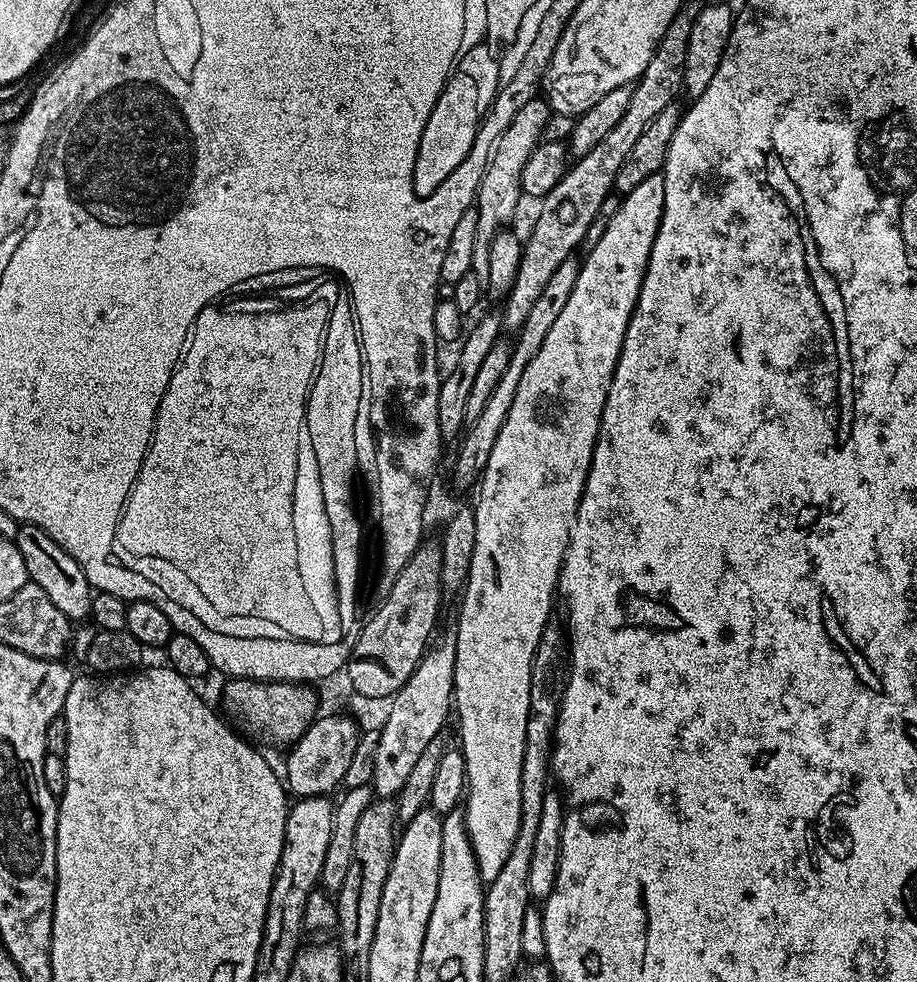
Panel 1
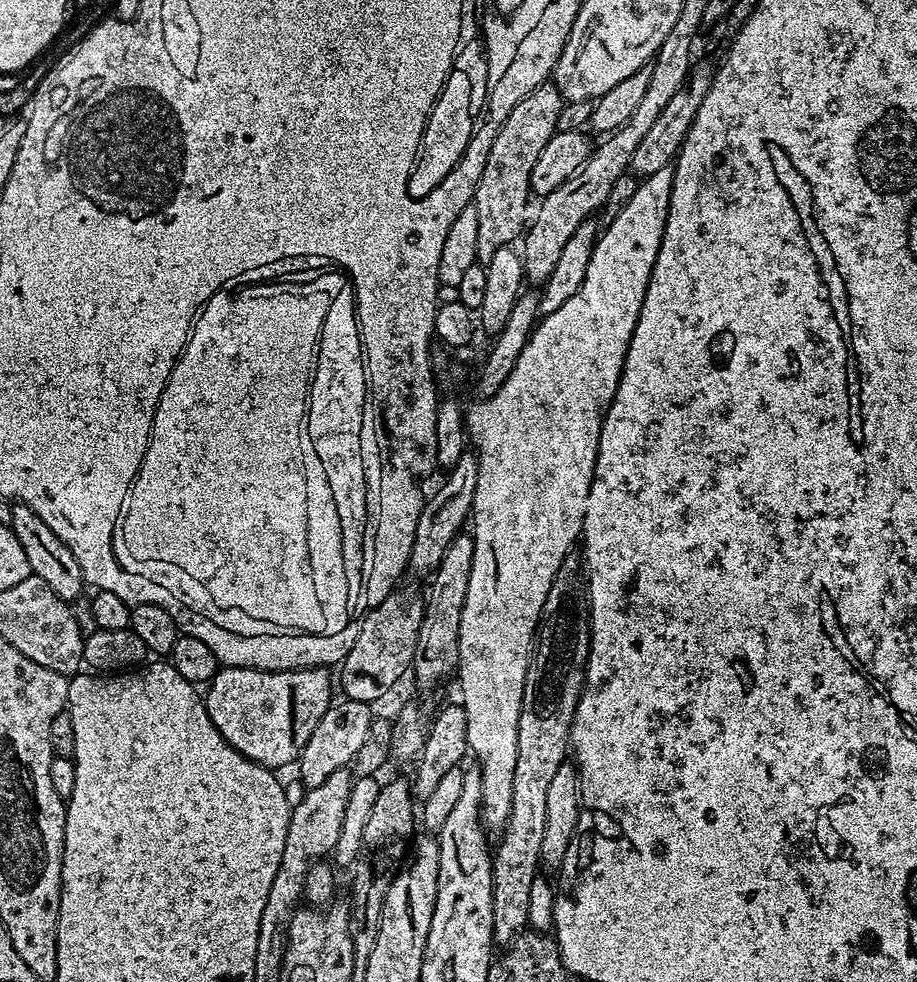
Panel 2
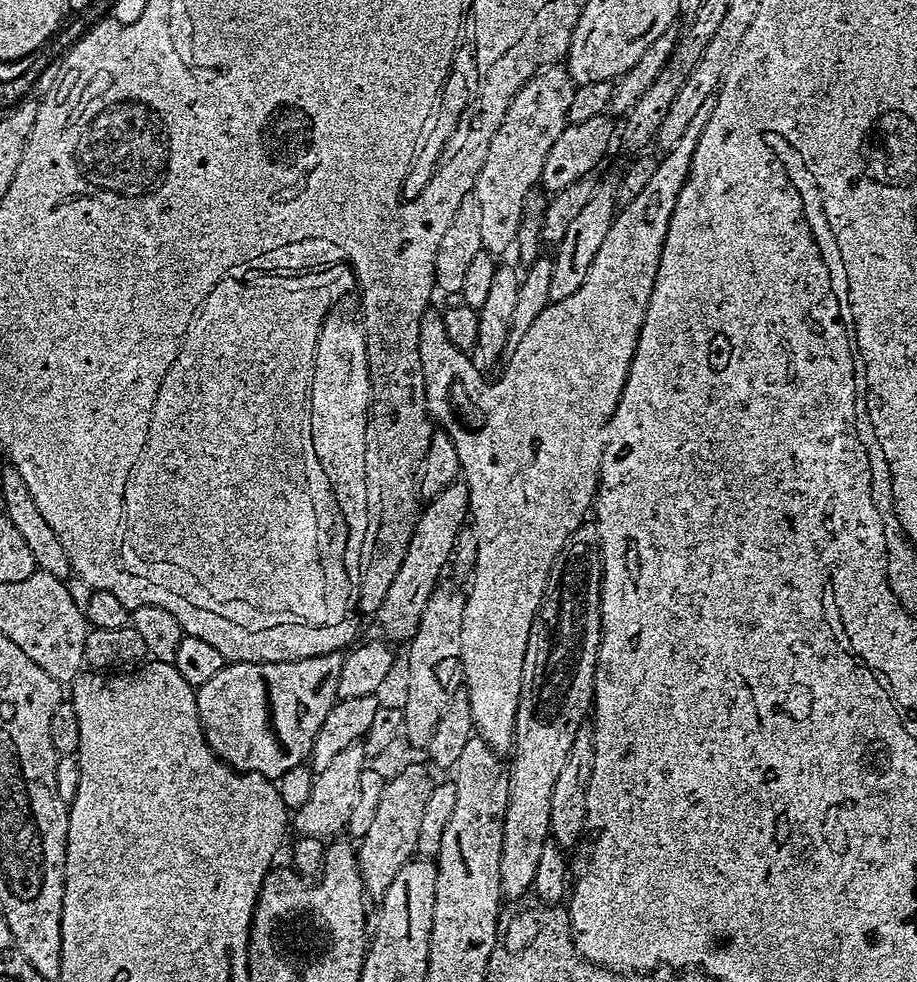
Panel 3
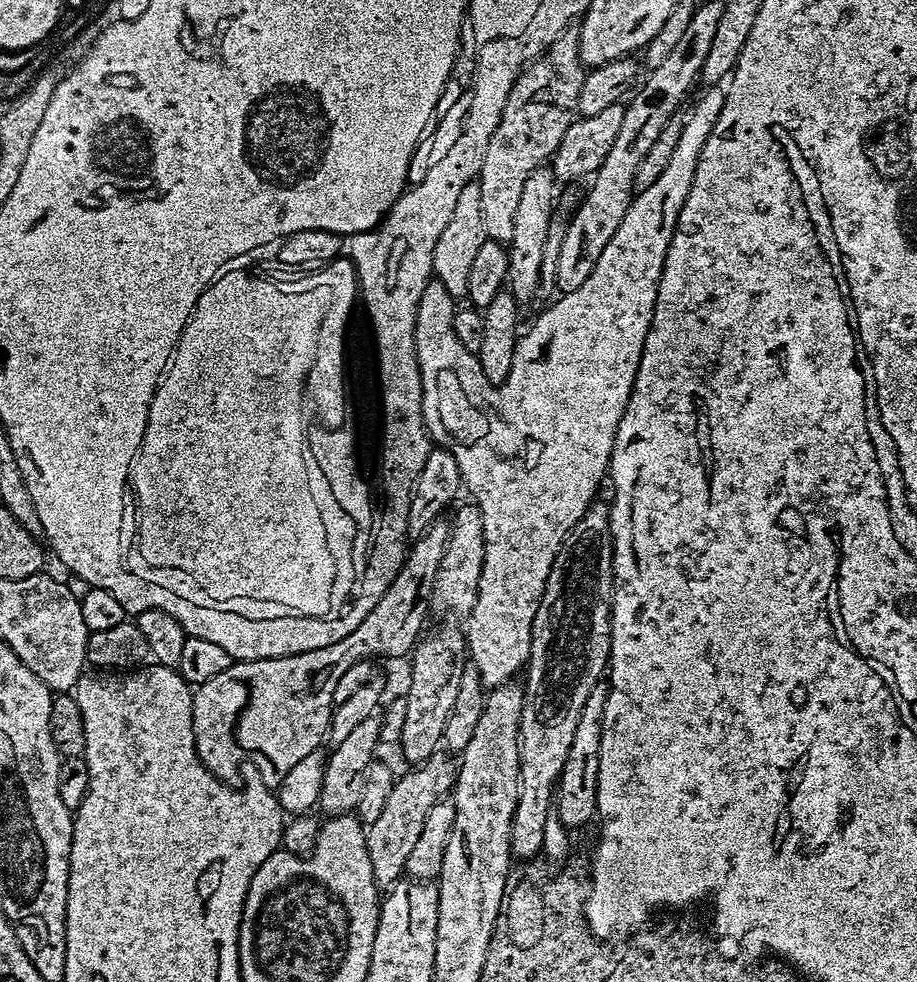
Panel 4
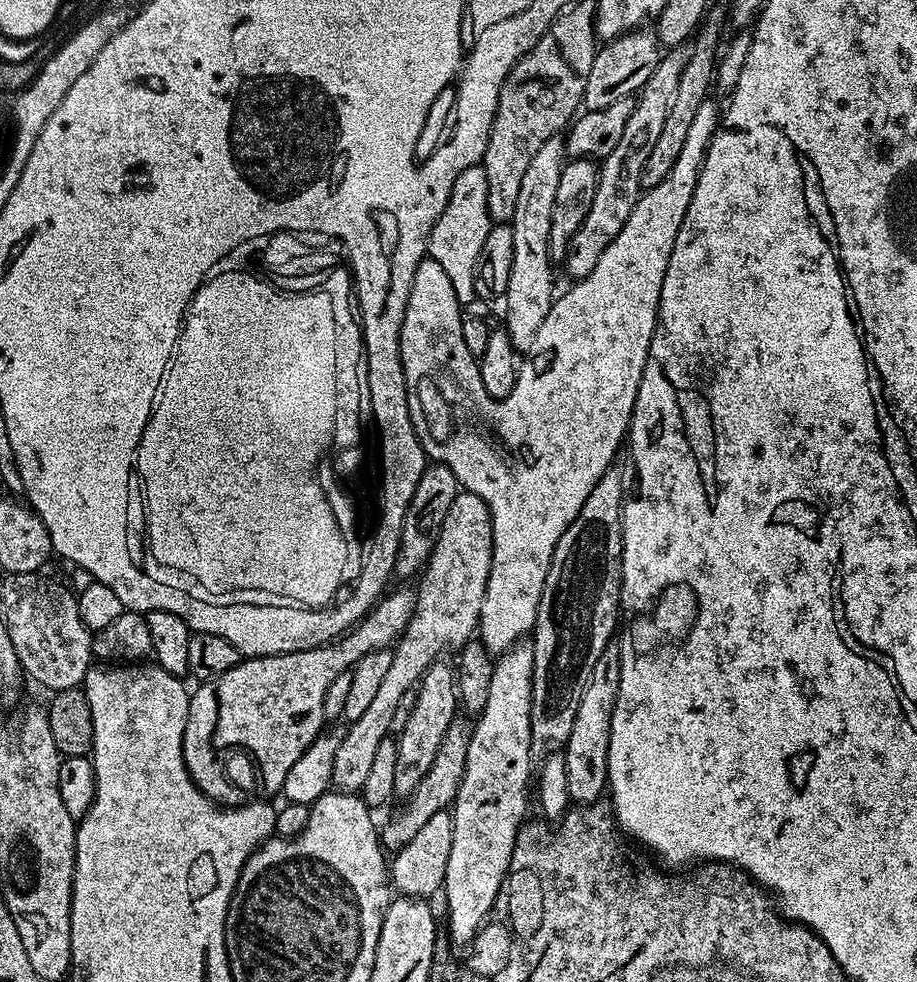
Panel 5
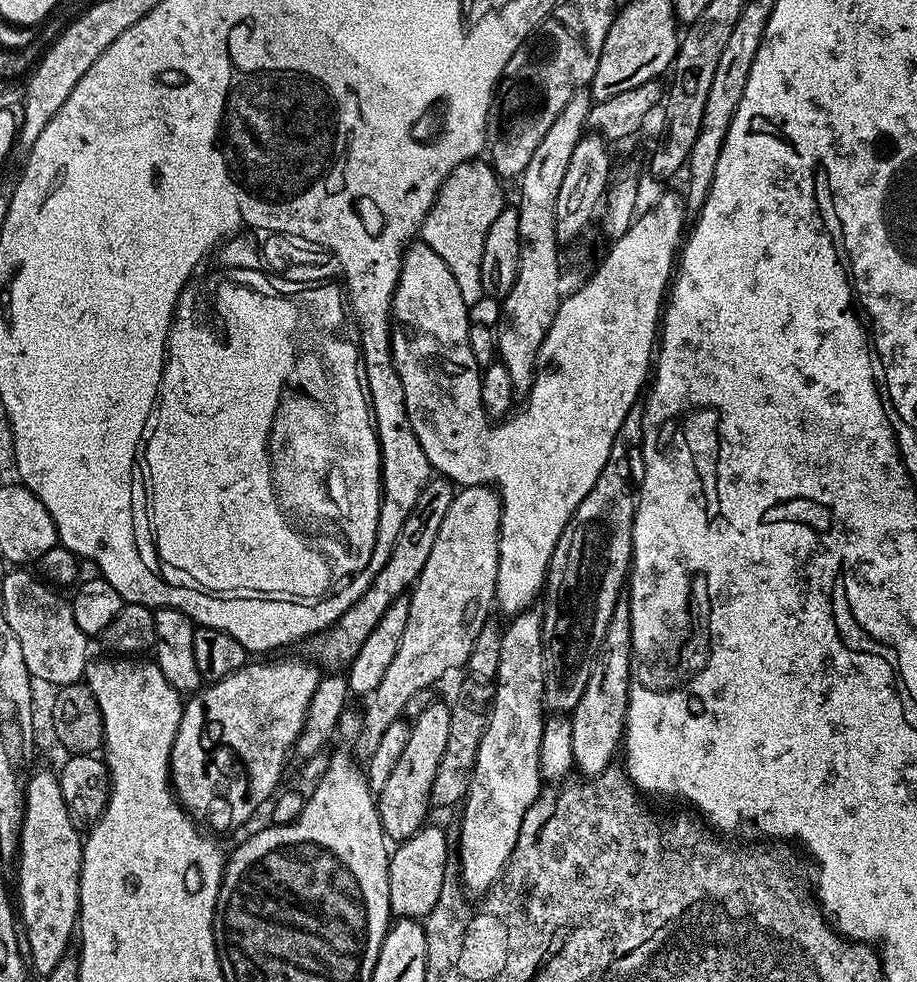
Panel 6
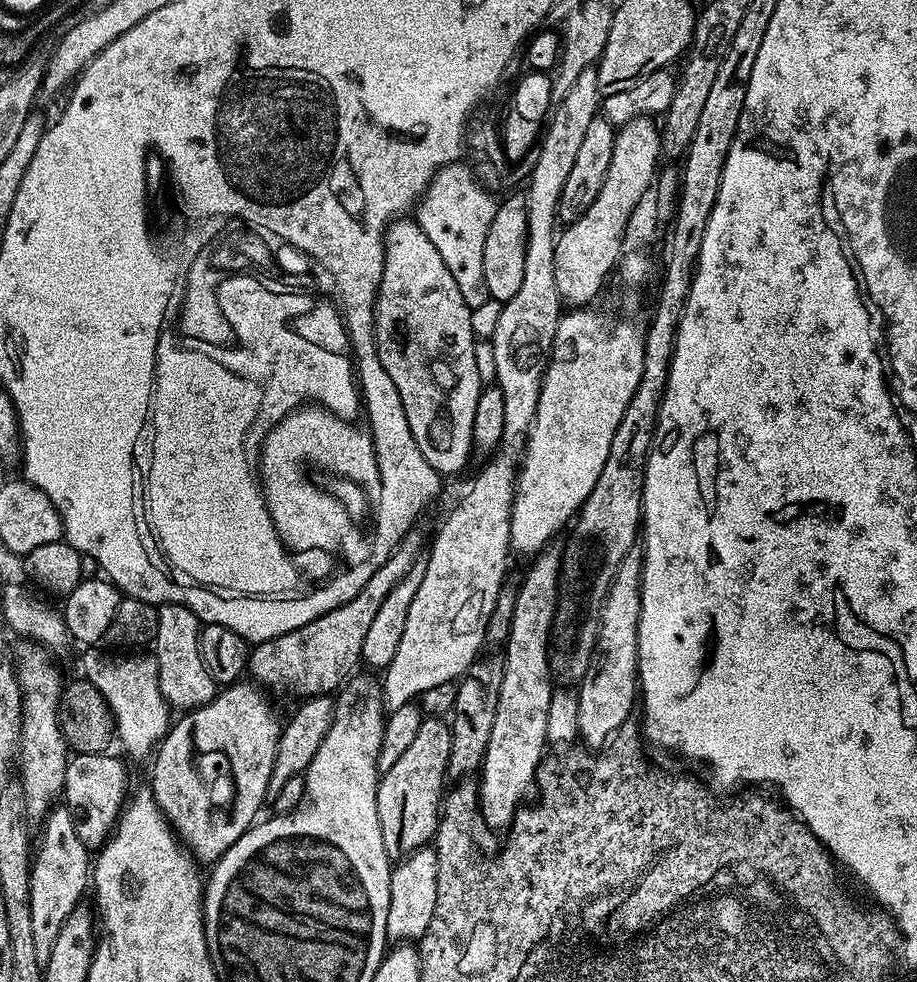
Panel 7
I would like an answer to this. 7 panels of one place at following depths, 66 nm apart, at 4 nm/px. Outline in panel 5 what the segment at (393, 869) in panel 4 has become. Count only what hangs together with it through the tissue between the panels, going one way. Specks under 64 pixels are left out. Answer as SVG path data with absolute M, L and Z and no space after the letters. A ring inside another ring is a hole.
M456 715L446 730L446 738L442 738L442 746L438 746L438 754L434 754L434 762L430 762L430 770L426 770L426 778L418 782L411 796L403 801L404 804L388 820L388 825L379 829L380 843L385 849L395 850L406 846L423 824L434 814L451 809L456 803L458 786L462 786L462 774L466 774L466 750L470 750L470 738L473 725L463 720L463 715Z

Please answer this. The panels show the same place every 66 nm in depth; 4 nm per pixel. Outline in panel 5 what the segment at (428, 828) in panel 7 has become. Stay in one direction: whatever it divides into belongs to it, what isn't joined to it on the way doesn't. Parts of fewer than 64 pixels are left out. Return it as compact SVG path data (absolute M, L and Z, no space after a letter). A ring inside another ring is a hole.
M437 662L424 671L424 676L417 687L417 701L414 710L406 718L406 726L398 734L396 753L398 767L394 770L394 790L396 796L407 798L426 778L426 770L430 770L430 762L434 762L434 754L438 754L438 746L442 746L442 738L446 738L446 730L452 719L458 715L458 689L456 677L451 663Z

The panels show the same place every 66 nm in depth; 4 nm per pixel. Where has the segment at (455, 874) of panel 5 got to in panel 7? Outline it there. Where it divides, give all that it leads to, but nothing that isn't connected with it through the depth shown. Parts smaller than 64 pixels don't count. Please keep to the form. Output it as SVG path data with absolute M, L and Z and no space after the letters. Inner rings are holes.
M548 546L531 561L532 564L519 581L518 602L514 602L514 622L510 622L510 634L502 648L504 673L502 690L498 694L498 710L494 714L494 730L490 730L490 742L484 752L484 763L478 769L478 816L492 828L507 829L518 809L525 803L524 795L533 791L536 783L536 769L546 752L546 710L550 710L550 698L554 691L552 671L548 665L548 649L552 635L552 623L556 617L556 599L560 589L559 547Z

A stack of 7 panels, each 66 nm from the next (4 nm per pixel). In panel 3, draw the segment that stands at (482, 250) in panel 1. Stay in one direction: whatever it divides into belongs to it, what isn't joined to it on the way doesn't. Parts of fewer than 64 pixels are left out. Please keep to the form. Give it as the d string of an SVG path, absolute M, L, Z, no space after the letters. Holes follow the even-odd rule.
M545 66L535 72L514 94L506 110L506 118L490 138L486 162L476 179L474 201L481 215L482 248L493 258L513 251L518 226L524 217L524 204L540 183L542 162L550 154L550 146L558 142L558 134L568 125L568 111L576 88L567 67Z

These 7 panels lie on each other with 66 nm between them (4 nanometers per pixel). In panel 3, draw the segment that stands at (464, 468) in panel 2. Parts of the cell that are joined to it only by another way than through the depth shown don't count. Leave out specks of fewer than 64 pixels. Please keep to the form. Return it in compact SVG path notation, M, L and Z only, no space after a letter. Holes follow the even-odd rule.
M463 482L446 486L446 490L431 497L425 504L428 505L425 508L423 505L417 515L410 546L406 546L406 558L402 558L402 566L398 566L398 574L394 574L390 590L386 590L386 598L382 598L382 606L378 606L374 613L374 620L380 623L381 630L385 632L383 635L389 641L407 642L418 630L422 610L426 610L430 594L434 594L437 584L441 583L444 567L453 559L458 534L465 531L470 516L468 486Z

